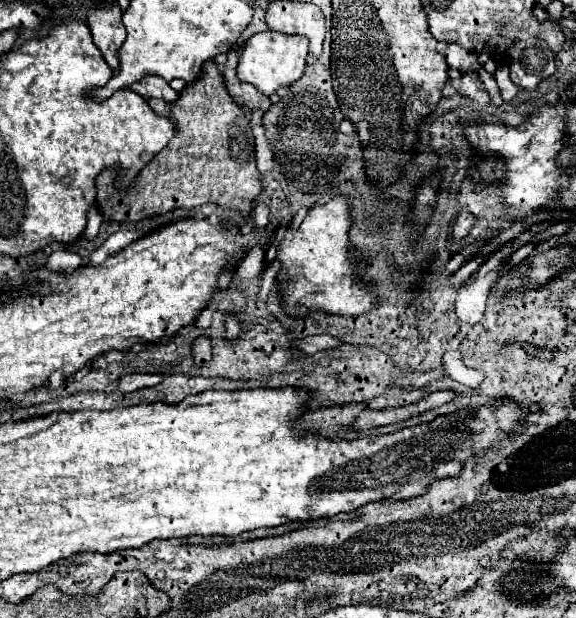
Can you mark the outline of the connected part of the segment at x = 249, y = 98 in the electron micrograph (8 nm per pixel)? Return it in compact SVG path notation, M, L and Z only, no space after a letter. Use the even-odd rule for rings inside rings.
M231 49L227 53L227 63L225 63L225 85L227 85L227 93L229 97L237 103L237 105L247 105L247 107L261 107L263 111L267 111L271 107L269 97L265 97L261 91L257 91L253 85L243 83L237 79L237 61L239 61L239 49Z

